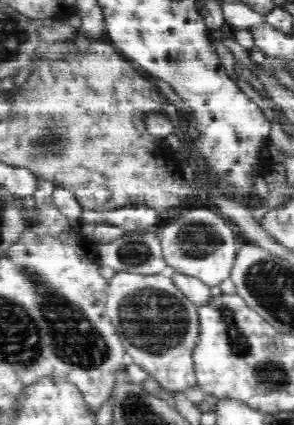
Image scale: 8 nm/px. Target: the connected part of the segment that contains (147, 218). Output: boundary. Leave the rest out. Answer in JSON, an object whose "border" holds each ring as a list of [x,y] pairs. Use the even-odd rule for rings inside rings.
{"border":[[[134,205],[114,210],[104,211],[104,213],[96,213],[96,211],[82,211],[80,213],[80,221],[84,223],[99,223],[102,221],[110,221],[110,225],[117,225],[124,231],[144,231],[147,227],[152,225],[159,225],[156,209],[152,209],[146,205]]]}

